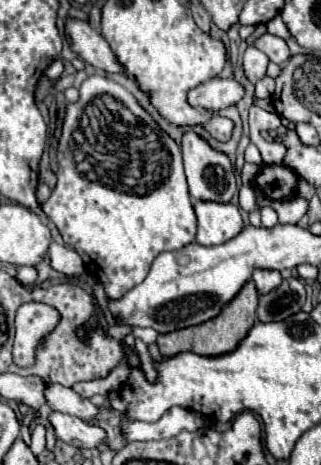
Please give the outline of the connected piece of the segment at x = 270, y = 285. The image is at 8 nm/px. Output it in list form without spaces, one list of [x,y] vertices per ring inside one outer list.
[[[255,269],[253,271],[253,281],[255,281],[259,293],[269,293],[271,289],[279,287],[279,283],[283,281],[283,277],[275,269]]]

